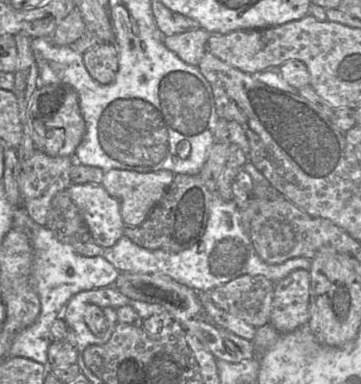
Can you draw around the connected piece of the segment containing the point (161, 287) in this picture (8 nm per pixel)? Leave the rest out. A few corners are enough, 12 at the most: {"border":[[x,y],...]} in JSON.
{"border":[[118,274],[128,298],[161,305],[216,359],[255,356],[218,325],[193,288],[164,274]]}

